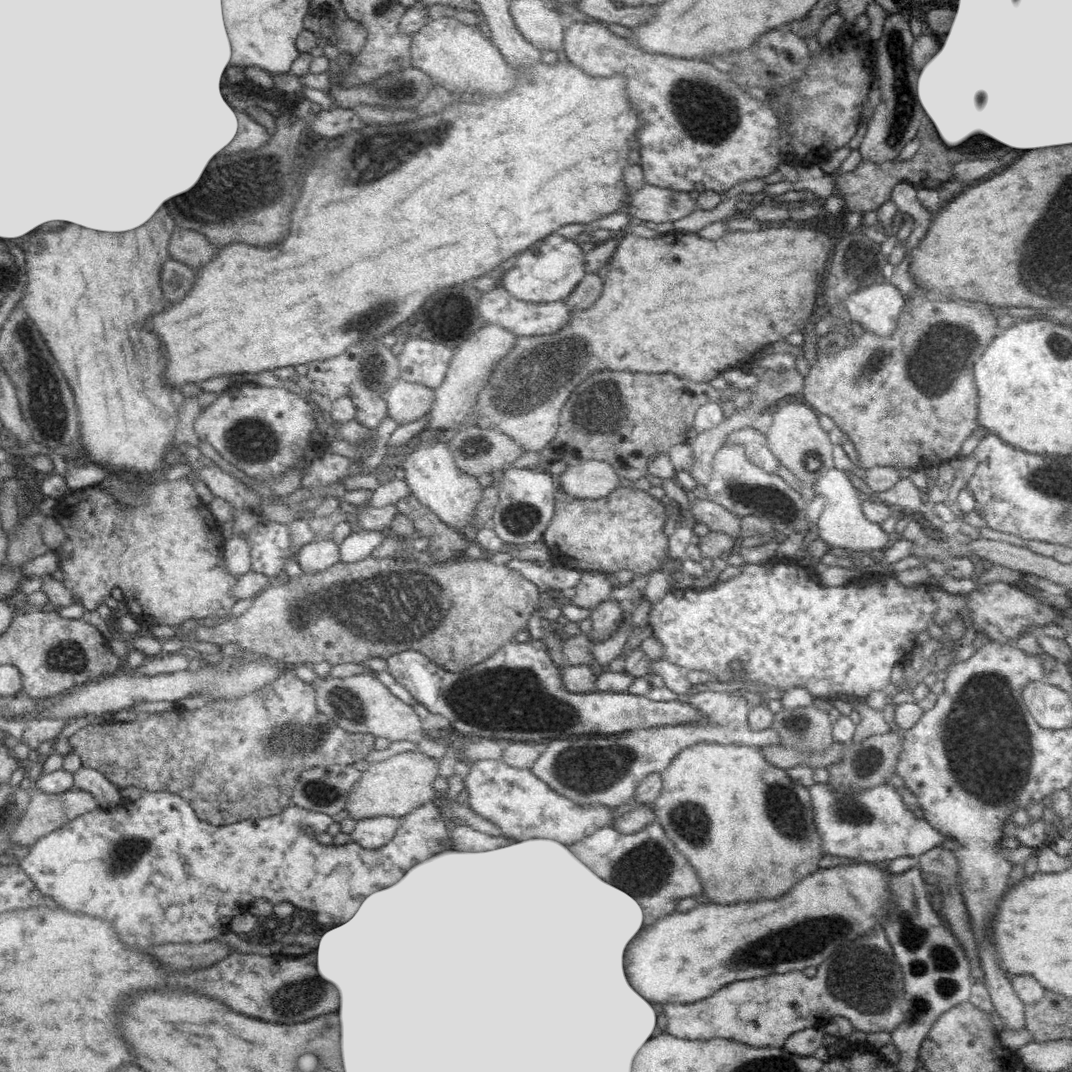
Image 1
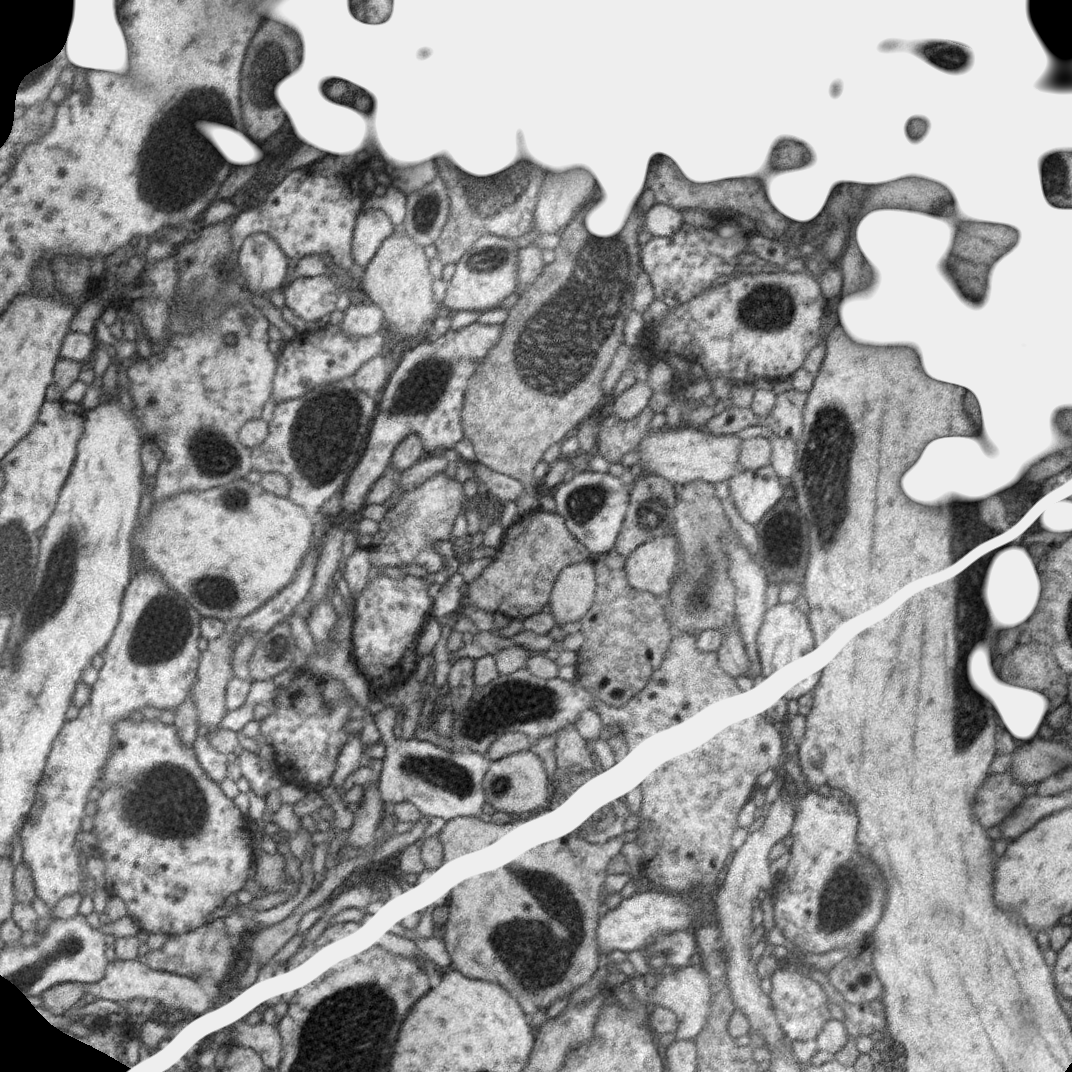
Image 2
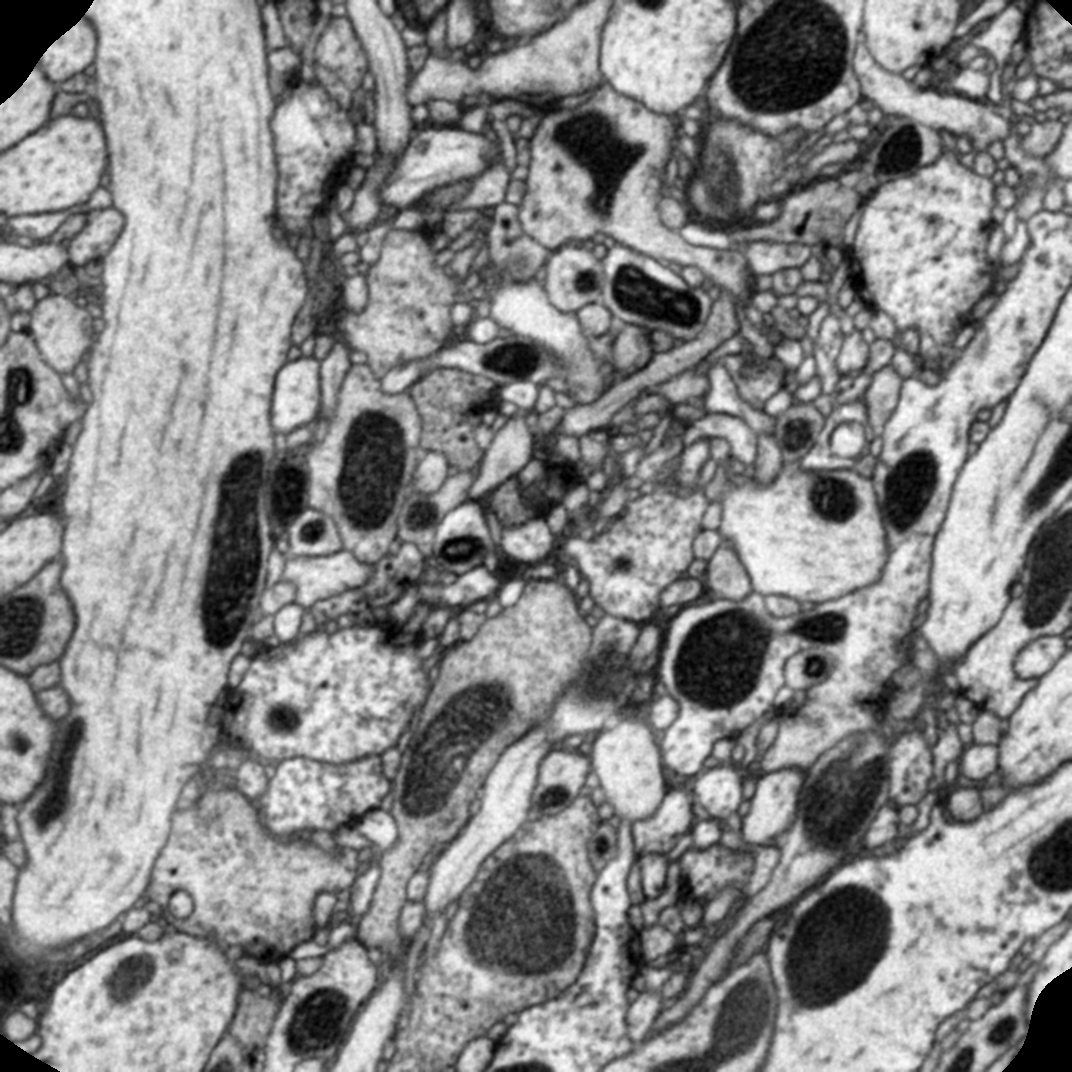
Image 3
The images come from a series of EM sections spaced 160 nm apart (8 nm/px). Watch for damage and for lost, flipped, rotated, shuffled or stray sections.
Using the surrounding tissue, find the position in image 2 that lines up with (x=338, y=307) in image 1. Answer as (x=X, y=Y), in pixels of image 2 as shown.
(x=852, y=445)

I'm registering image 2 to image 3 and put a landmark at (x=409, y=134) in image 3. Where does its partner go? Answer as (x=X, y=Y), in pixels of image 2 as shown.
(x=718, y=932)

